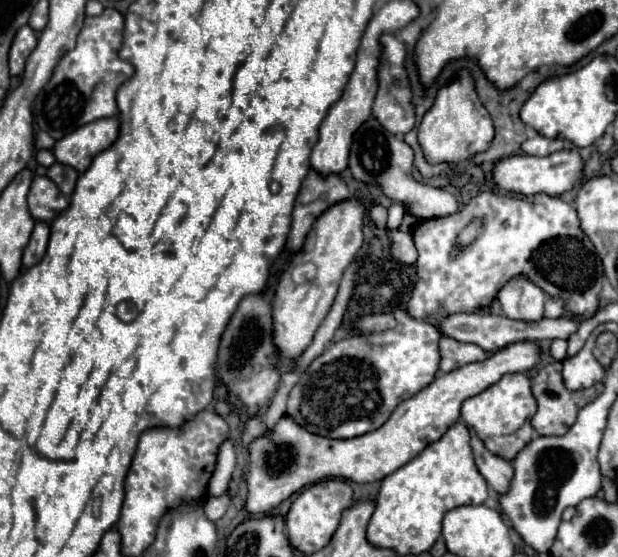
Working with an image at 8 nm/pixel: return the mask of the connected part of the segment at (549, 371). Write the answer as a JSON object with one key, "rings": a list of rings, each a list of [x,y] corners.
{"rings":[[[552,362],[538,370],[538,374],[532,378],[532,392],[538,402],[538,410],[532,418],[532,428],[540,436],[564,436],[570,430],[570,426],[576,422],[578,410],[582,406],[590,404],[594,398],[592,390],[580,390],[580,392],[566,390],[566,386],[562,382],[562,364],[560,362]]]}

